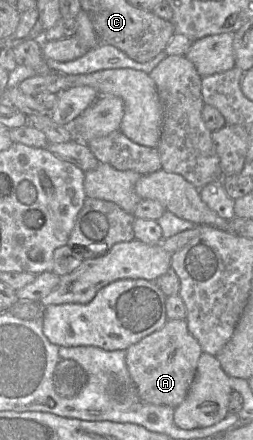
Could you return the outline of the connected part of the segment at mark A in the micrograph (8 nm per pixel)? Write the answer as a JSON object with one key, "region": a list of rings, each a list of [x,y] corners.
{"region":[[[186,319],[168,320],[161,329],[126,350],[126,365],[144,402],[176,408],[190,390],[202,353],[200,344],[188,330]]]}

